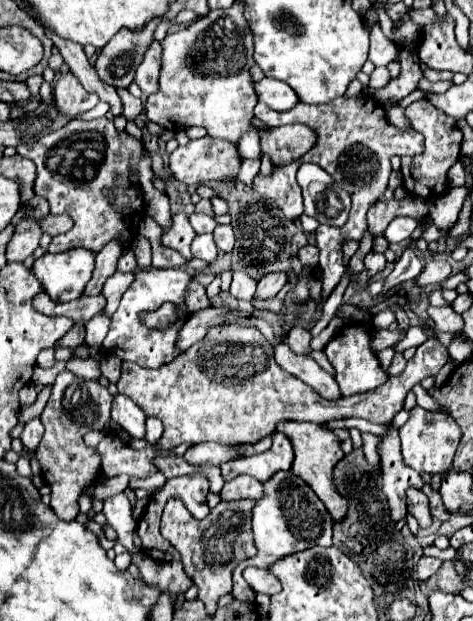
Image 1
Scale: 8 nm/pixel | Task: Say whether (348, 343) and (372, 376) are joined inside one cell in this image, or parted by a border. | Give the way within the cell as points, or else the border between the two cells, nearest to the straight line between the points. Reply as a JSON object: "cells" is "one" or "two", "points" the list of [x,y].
{"cells":"one","points":[[367,374]]}

